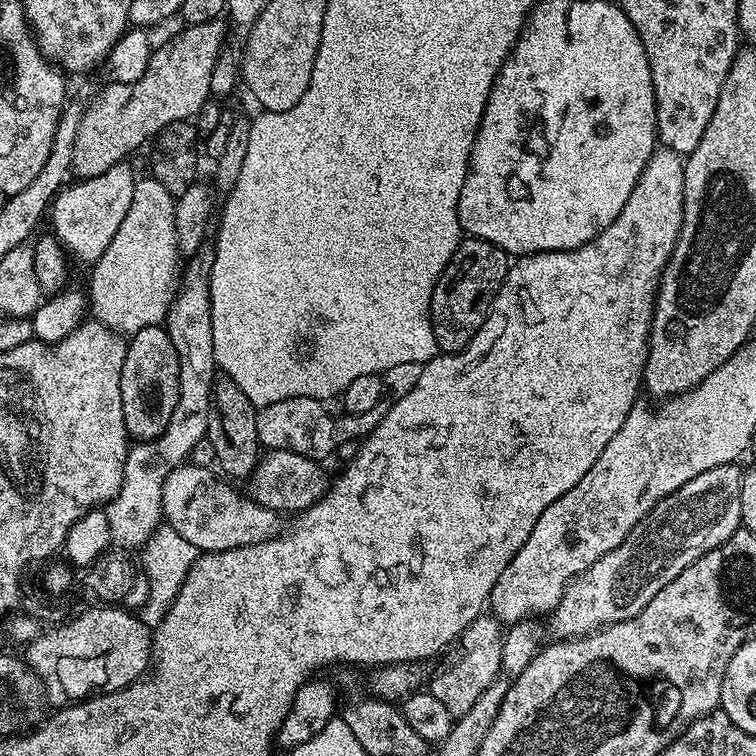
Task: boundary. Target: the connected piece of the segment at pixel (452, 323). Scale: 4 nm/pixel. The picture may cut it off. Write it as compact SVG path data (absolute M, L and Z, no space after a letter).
M475 238L461 239L454 250L446 270L434 286L430 302L432 329L437 349L441 353L463 352L465 346L478 334L482 322L486 322L490 306L502 286L510 267L510 257L498 246Z

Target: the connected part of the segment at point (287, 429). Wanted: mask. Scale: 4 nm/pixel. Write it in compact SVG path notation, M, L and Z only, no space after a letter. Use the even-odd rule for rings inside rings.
M286 398L282 402L274 402L259 409L256 414L258 422L258 438L261 445L268 450L290 450L294 454L309 456L311 460L323 461L323 456L328 456L337 451L345 439L353 435L359 424L374 426L382 415L380 408L370 410L366 414L359 416L345 415L341 424L336 424L336 420L327 412L325 405L314 398Z

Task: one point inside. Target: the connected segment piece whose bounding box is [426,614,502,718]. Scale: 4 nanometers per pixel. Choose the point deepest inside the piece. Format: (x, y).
(477, 662)

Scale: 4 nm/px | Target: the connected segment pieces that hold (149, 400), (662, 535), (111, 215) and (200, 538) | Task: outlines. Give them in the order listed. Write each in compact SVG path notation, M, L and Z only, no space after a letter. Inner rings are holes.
M153 322L131 333L127 341L126 358L122 362L122 414L124 425L133 441L156 440L166 430L170 422L170 414L174 414L174 406L178 402L178 350L174 350L174 342L170 342L167 327Z
M736 464L714 466L714 470L690 478L686 486L657 502L621 544L568 583L558 606L550 613L551 635L553 632L553 637L570 640L573 636L587 636L608 624L634 618L650 598L654 598L662 586L670 586L686 566L726 542L726 538L742 526L742 472L738 469Z
M121 162L97 176L73 179L52 199L51 231L60 239L61 246L73 261L94 262L102 258L114 234L118 234L118 226L126 224L126 214L130 211L130 202L134 202L138 179L138 173L130 165L131 163Z
M188 462L175 468L163 483L165 523L201 553L256 545L281 535L284 528L281 513L251 498L242 498L226 483L211 467L200 467Z

